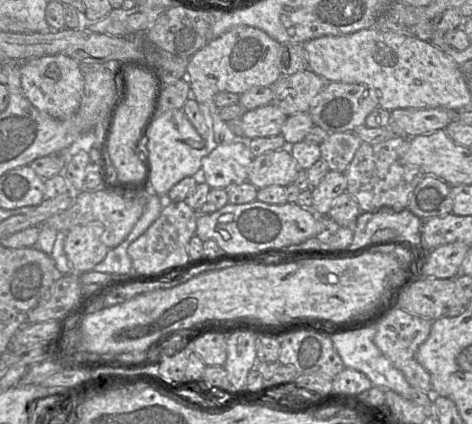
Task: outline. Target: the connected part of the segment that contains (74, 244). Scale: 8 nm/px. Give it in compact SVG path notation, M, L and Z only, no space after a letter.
M86 224L71 228L66 232L64 251L72 272L81 274L93 270L109 251L103 242L101 224Z

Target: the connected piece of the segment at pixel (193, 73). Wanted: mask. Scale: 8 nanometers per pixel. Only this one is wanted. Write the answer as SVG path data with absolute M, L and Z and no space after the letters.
M237 26L210 41L188 60L186 79L191 97L204 104L212 117L212 145L229 144L236 140L218 113L215 96L220 92L241 95L253 87L272 87L281 75L282 44L264 31L251 26Z

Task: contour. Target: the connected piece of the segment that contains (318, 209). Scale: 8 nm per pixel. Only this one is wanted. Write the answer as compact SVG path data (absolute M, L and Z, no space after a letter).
M329 170L316 187L312 187L311 210L318 216L328 216L335 199L347 190L347 179L342 172Z

